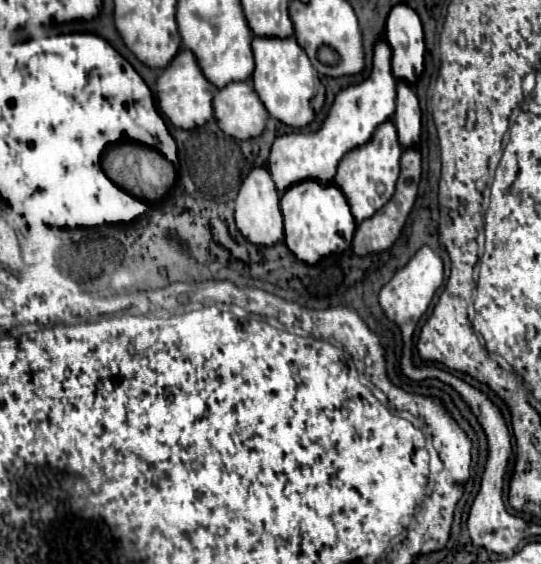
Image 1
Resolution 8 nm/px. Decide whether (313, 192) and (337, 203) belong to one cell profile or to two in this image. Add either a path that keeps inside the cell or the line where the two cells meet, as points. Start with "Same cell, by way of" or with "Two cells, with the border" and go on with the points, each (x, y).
Same cell, by way of (337, 208)

